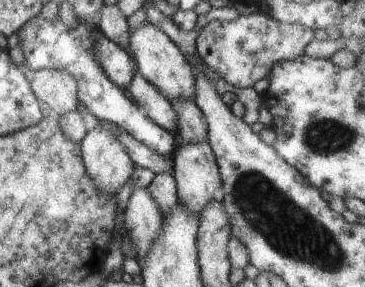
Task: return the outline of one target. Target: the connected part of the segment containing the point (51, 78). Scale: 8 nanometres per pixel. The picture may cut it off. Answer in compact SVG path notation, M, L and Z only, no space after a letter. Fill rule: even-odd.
M44 68L34 71L30 82L34 95L43 106L51 109L51 114L64 116L77 110L77 84L70 74Z

